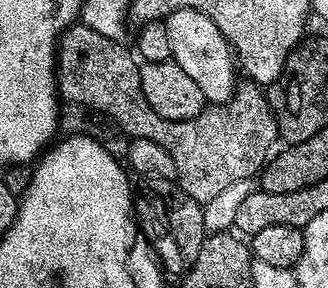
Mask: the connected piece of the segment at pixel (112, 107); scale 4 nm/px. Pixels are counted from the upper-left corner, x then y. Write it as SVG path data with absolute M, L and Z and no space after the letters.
M80 21L68 27L61 34L57 44L56 73L60 98L70 99L70 104L80 105L93 113L102 111L119 130L126 131L129 139L146 139L155 141L155 145L163 145L163 149L171 153L171 161L175 161L176 186L183 188L199 204L204 205L207 201L211 201L211 197L227 189L227 185L235 185L235 181L253 179L260 172L274 150L273 142L276 144L279 136L277 122L272 109L269 108L266 92L258 84L252 81L242 82L225 104L206 106L205 110L200 111L194 119L187 121L164 119L159 117L159 113L155 113L155 109L151 109L151 105L147 105L147 97L143 97L141 88L138 56L130 48L129 52L125 45L116 39L103 37L103 33L95 33L95 29Z

